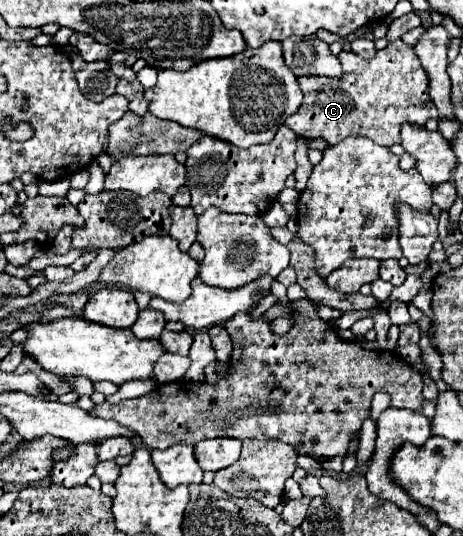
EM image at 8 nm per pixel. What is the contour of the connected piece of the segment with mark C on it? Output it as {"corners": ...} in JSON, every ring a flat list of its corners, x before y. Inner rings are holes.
{"corners":[[416,27,408,31,404,37,390,41,386,49,380,49,372,59,362,59,356,53,340,53,340,65,342,75,340,79,328,79,328,77,300,77,300,89,304,93,304,101,296,115,290,115,286,125,306,139,326,139,328,145,336,145,346,137,368,137,374,143,382,147,392,147,400,139,400,127,404,123,424,125,428,119,438,119,436,107,432,107,432,99,428,95,428,75,424,75,424,67,420,59,416,59,416,53,412,53,412,47,420,41,420,35,424,33,424,27]]}

